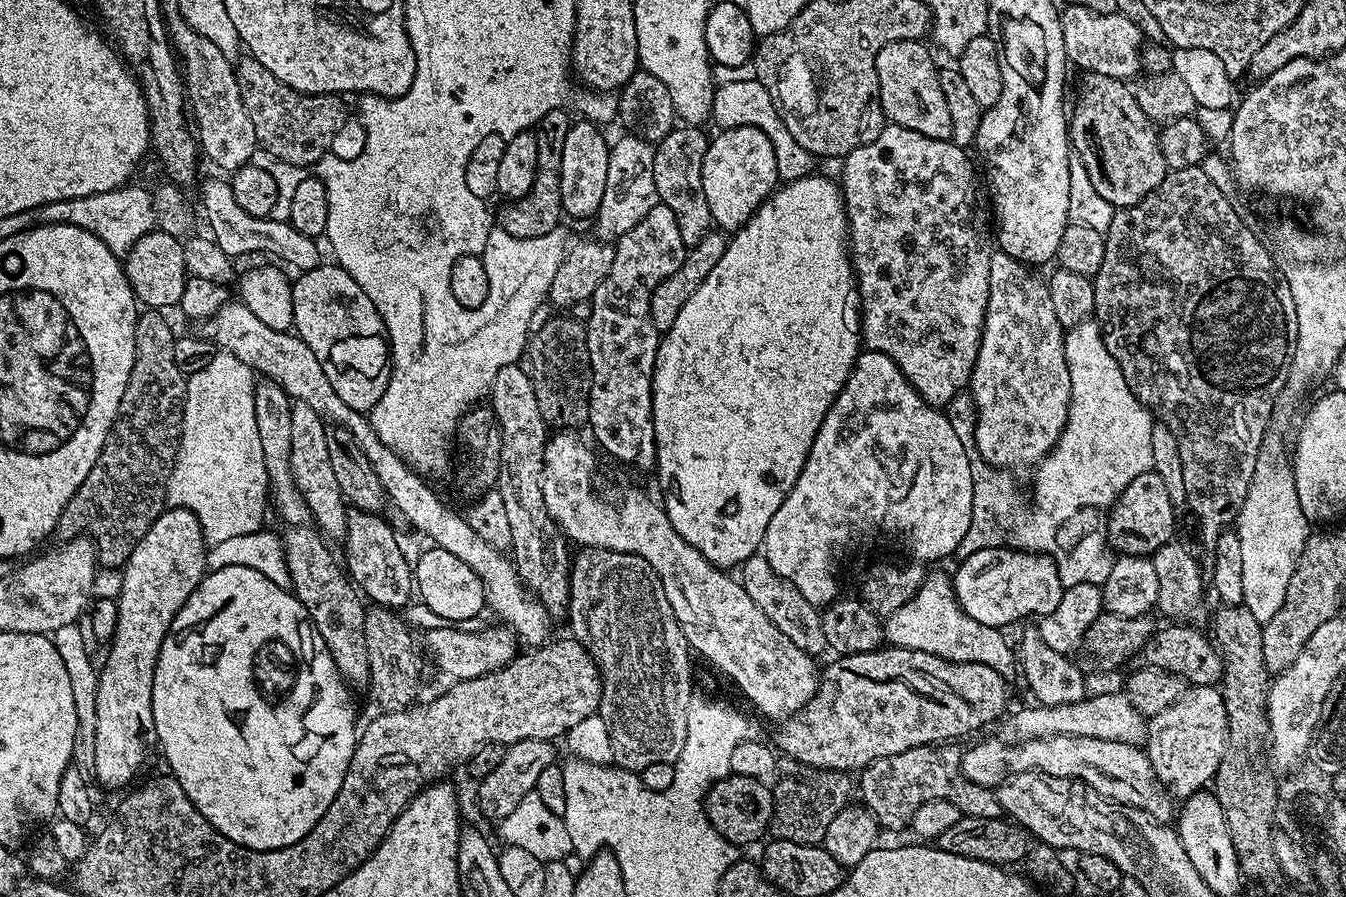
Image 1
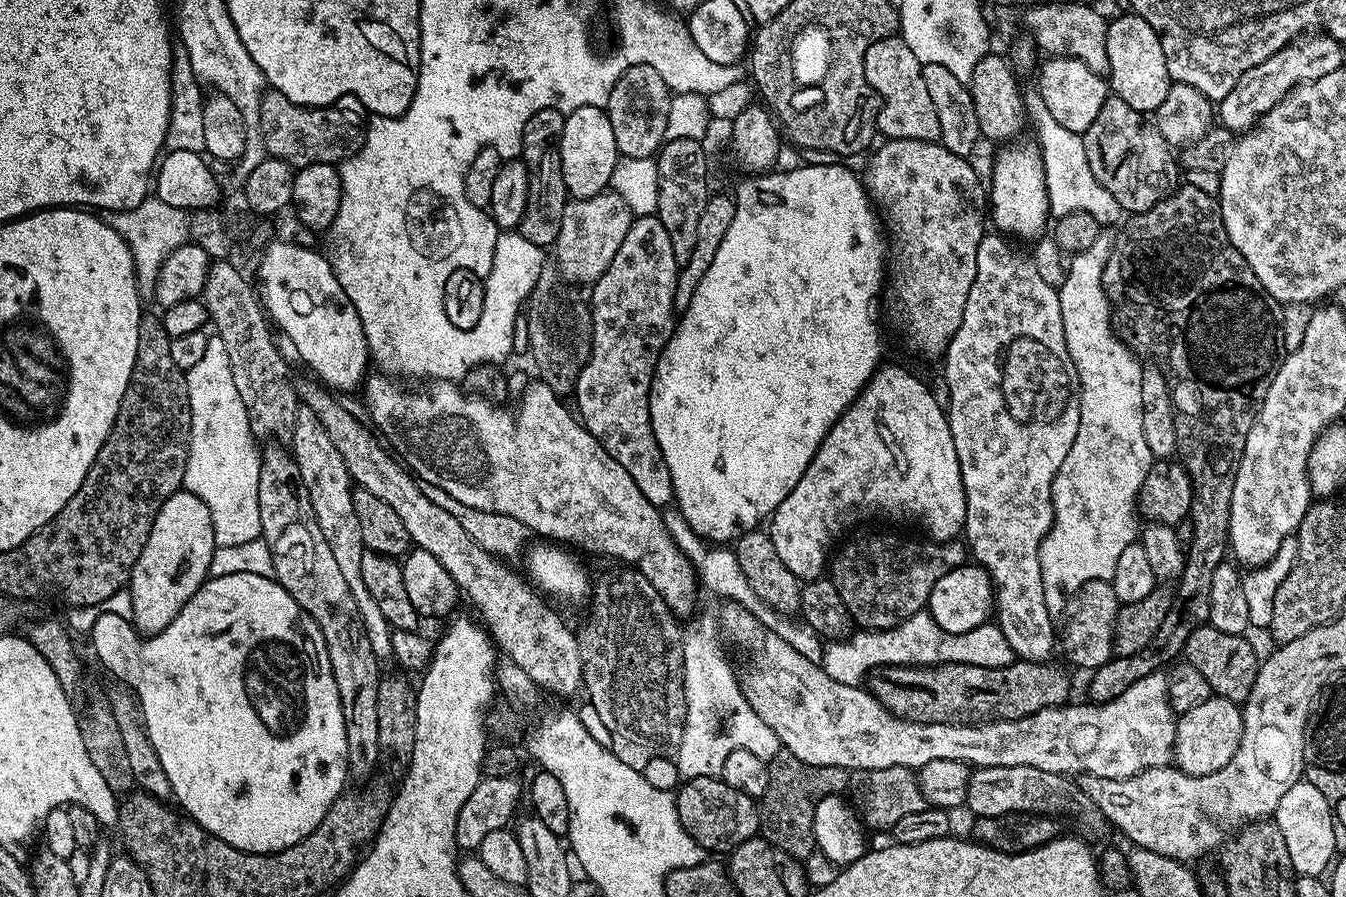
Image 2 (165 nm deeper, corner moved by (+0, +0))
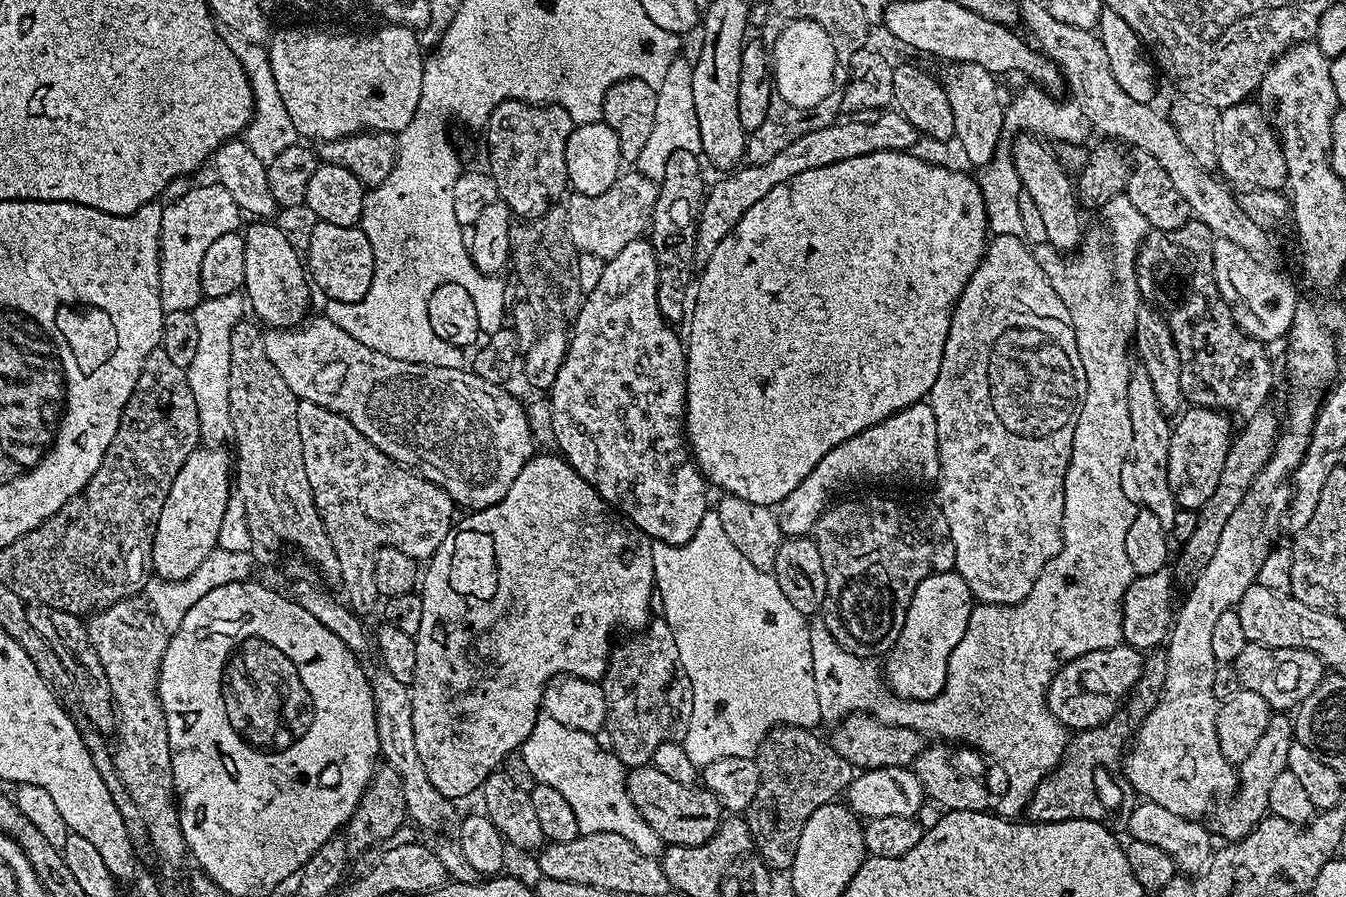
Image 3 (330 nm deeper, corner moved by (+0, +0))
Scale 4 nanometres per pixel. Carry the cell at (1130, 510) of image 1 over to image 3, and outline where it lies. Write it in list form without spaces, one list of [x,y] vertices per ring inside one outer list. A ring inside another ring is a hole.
[[[1195,406],[1187,410],[1189,412],[1185,411],[1179,417],[1181,420],[1172,428],[1168,447],[1168,481],[1177,509],[1198,510],[1218,486],[1218,478],[1222,474],[1222,466],[1226,462],[1234,436],[1233,433],[1228,433],[1229,419],[1223,413]]]

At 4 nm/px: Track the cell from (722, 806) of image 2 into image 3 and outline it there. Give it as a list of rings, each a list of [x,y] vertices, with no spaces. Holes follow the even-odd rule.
[[[636,766],[627,773],[626,783],[630,798],[635,800],[642,818],[668,846],[693,848],[705,844],[719,831],[726,813],[714,793],[703,786],[674,782],[662,770],[651,766]]]

